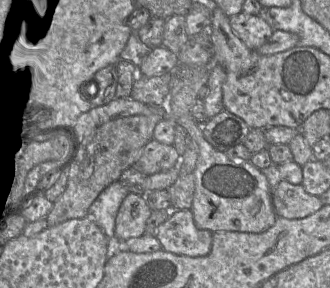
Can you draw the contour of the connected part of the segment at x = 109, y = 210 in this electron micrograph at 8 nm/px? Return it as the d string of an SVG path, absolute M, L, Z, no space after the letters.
M118 180L106 187L95 199L88 211L91 217L114 242L115 219L122 201L129 193Z

